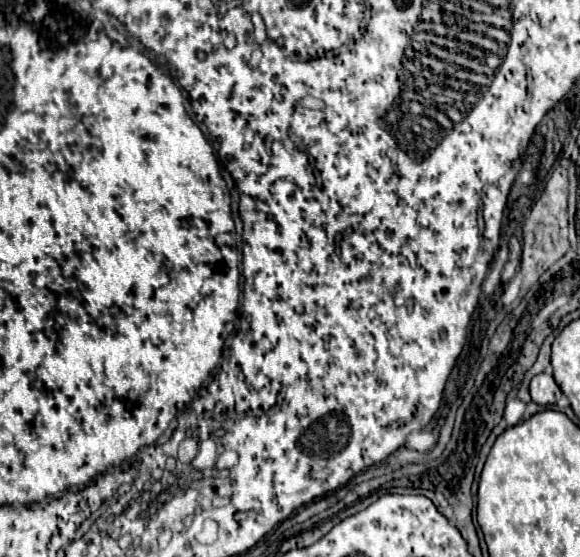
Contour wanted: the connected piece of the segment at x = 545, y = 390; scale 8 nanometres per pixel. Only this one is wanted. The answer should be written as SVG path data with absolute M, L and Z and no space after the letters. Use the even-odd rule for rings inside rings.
M539 373L531 381L531 399L539 405L553 405L561 397L561 389L555 383L553 375Z

